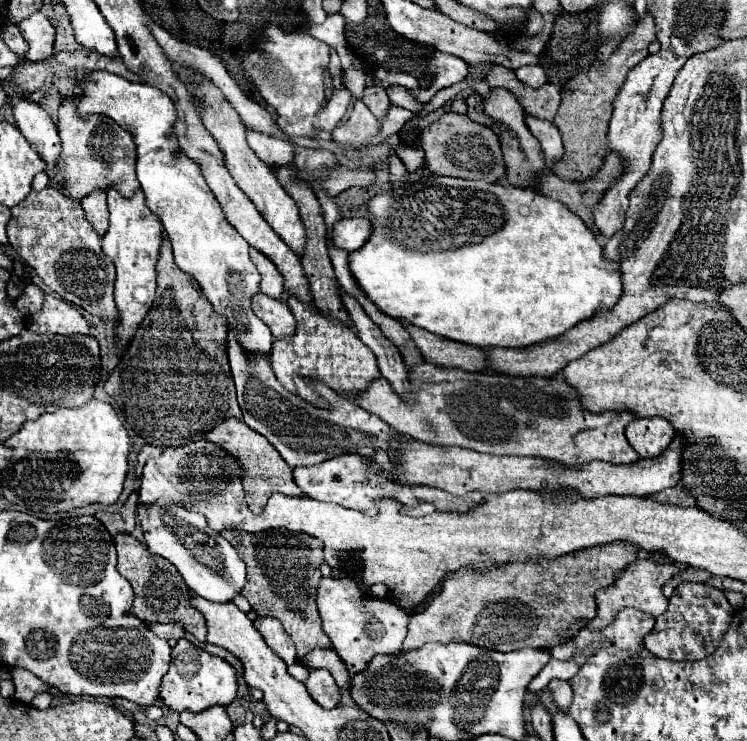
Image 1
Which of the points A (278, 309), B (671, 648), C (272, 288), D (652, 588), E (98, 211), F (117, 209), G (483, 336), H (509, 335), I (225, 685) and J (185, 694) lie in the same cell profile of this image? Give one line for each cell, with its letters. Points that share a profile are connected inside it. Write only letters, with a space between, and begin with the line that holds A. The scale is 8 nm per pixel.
A
B
C
D
E
F
G H
I J

